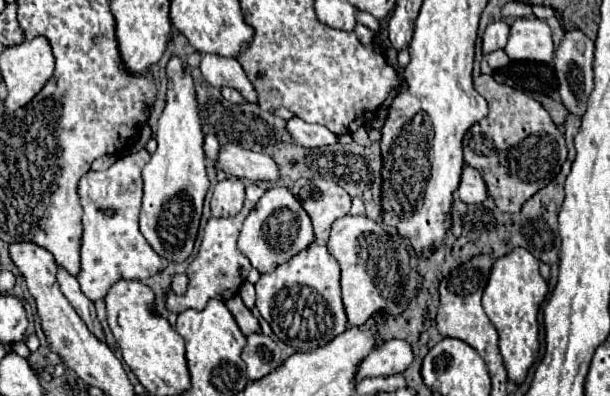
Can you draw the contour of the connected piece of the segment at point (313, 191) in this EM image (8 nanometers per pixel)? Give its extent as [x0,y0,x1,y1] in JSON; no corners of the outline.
[292,178,352,244]

